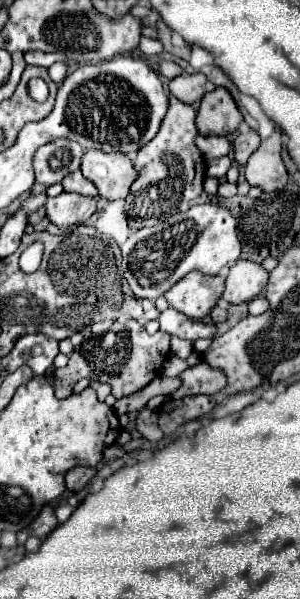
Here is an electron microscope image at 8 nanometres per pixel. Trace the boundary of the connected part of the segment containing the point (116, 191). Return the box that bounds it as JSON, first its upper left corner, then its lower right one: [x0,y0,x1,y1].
[81,149,137,199]

